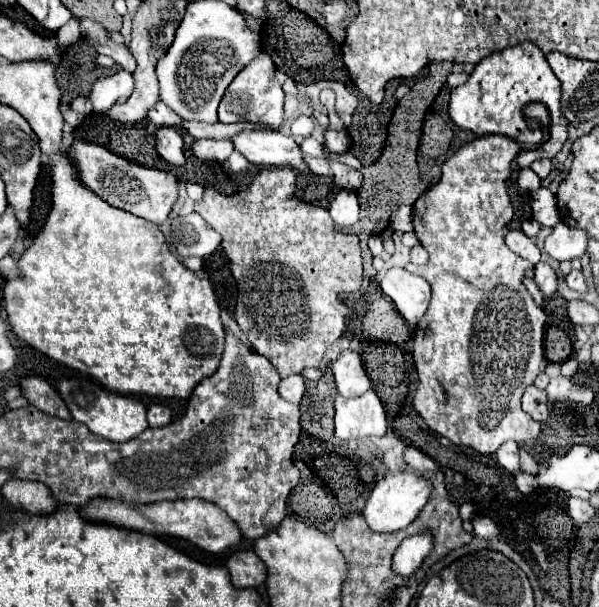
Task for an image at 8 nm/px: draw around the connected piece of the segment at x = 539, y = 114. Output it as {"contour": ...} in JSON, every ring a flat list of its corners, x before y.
{"contour":[[530,103,526,106,524,114,527,118,535,119,542,125,542,129,548,133,548,125,550,123,550,115,548,109,542,105,542,103]]}

